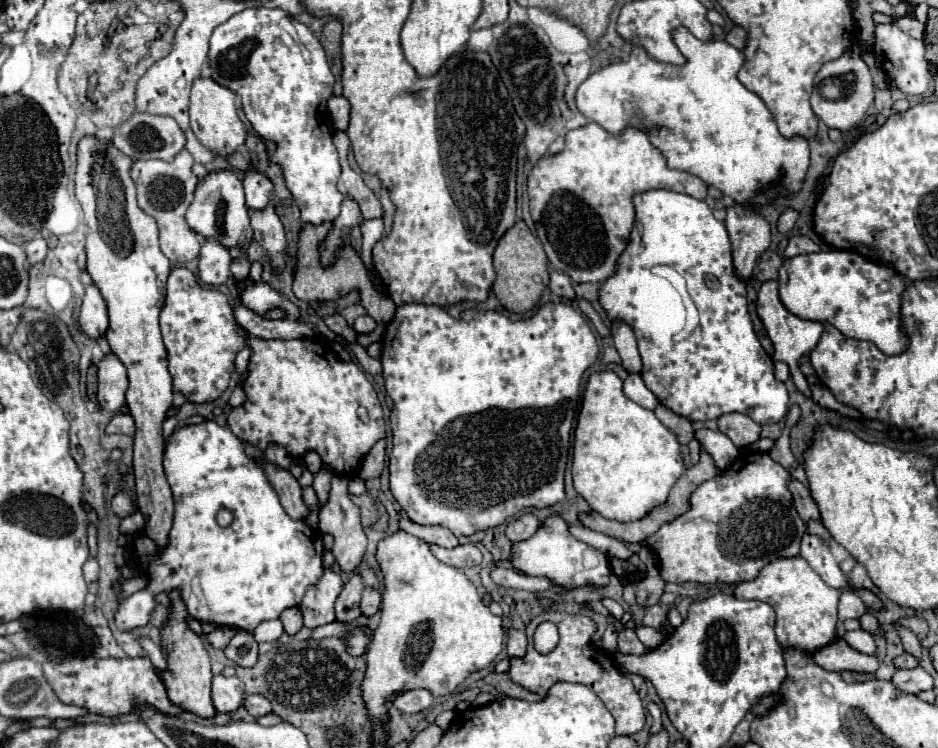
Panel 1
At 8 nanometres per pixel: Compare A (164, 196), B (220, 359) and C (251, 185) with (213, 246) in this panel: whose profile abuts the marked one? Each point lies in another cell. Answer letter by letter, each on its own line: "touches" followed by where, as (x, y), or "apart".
A: touches (200, 248)
B: touches (203, 282)
C: apart

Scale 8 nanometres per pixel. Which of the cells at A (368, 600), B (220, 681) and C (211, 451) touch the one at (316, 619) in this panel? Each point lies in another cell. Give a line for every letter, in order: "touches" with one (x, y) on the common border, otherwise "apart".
A: apart
B: apart
C: touches (311, 587)

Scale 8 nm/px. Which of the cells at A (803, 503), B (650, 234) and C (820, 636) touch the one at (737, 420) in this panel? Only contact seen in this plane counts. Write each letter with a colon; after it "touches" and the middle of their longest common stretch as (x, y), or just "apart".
A: apart
B: touches (742, 413)
C: apart

